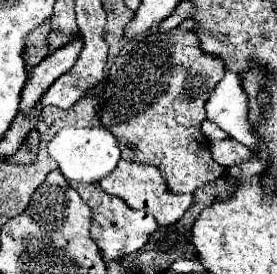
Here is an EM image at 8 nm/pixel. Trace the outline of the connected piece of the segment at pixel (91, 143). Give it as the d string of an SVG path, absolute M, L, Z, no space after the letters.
M103 126L93 128L63 128L53 136L53 150L49 156L59 164L59 170L69 182L85 182L99 184L119 162L119 146L111 132Z

